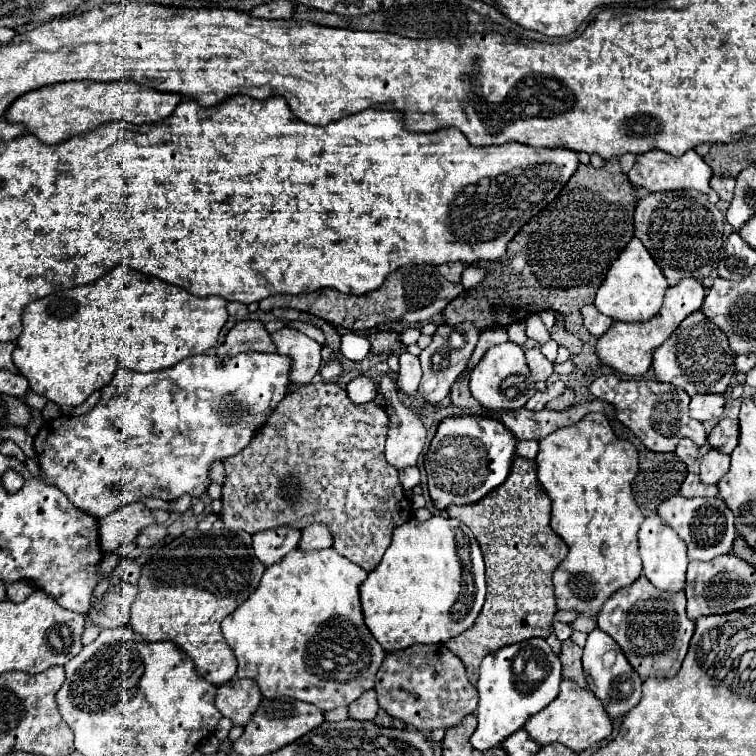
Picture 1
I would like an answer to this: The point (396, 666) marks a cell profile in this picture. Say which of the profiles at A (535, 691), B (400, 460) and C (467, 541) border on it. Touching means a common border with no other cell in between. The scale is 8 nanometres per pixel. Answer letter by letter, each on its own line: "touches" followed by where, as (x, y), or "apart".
A: touches (477, 698)
B: apart
C: touches (414, 644)

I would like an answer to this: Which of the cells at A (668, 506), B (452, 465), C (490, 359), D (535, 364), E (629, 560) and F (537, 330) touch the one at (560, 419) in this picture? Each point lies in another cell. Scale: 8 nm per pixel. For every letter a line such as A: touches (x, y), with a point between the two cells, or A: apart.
A: apart
B: touches (507, 428)
C: touches (513, 409)
D: apart
E: touches (571, 423)
F: apart

